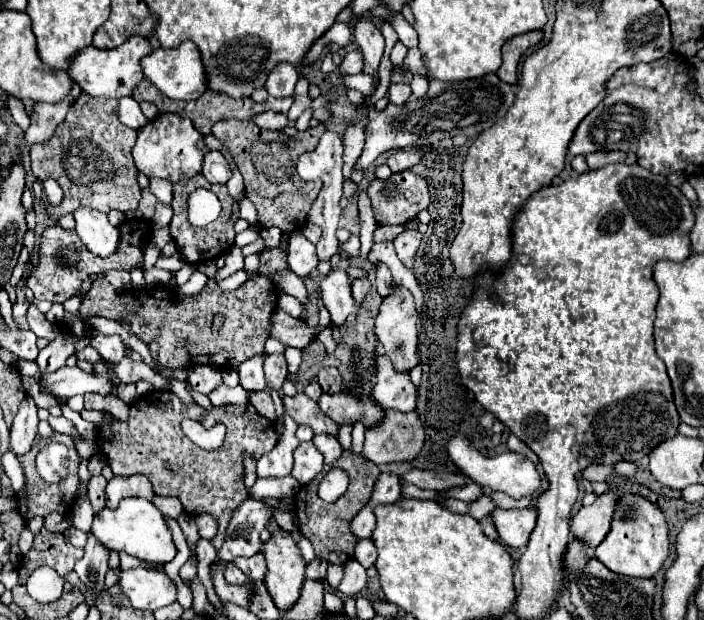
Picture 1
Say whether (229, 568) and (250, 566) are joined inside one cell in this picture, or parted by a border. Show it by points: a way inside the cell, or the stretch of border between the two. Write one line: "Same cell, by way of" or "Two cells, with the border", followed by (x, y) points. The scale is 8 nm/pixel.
Two cells, with the border (234, 562), (234, 565), (248, 577), (250, 583)

